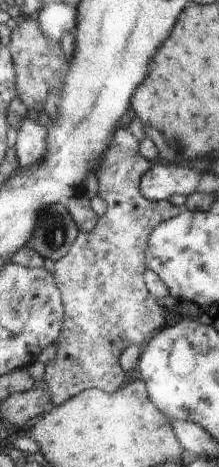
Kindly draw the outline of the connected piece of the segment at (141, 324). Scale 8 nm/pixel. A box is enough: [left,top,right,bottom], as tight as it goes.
[44,127,180,407]

